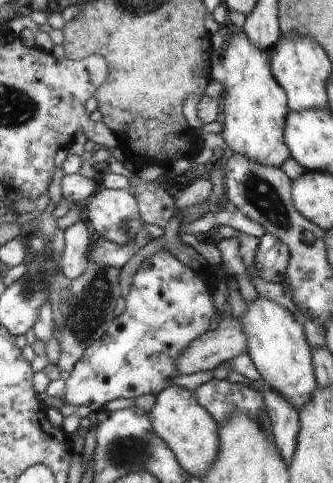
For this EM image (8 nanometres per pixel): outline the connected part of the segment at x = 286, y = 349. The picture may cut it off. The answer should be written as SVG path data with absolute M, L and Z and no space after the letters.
M258 296L254 302L247 302L246 312L242 318L237 318L246 333L247 351L257 372L274 391L288 400L297 412L310 403L316 389L314 370L310 362L310 346L304 338L302 326L292 318L289 310L274 300Z

